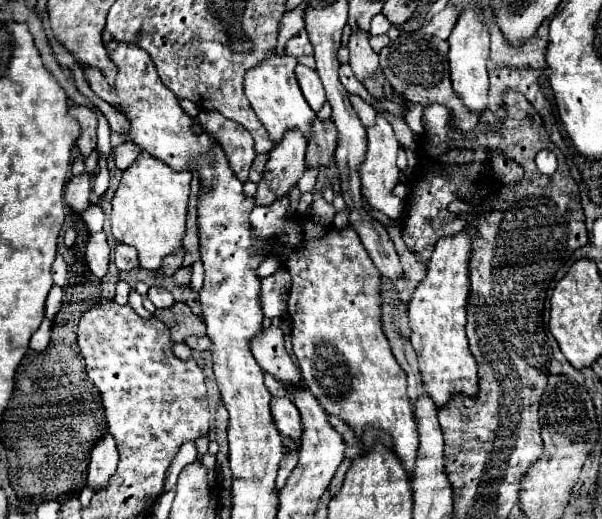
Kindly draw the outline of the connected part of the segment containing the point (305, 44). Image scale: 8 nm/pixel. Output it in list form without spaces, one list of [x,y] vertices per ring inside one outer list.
[[[301,30],[297,36],[293,36],[293,38],[287,42],[285,50],[287,50],[287,54],[297,56],[297,58],[303,56],[303,54],[313,54],[313,46],[311,46],[311,40],[307,38],[307,32]]]

